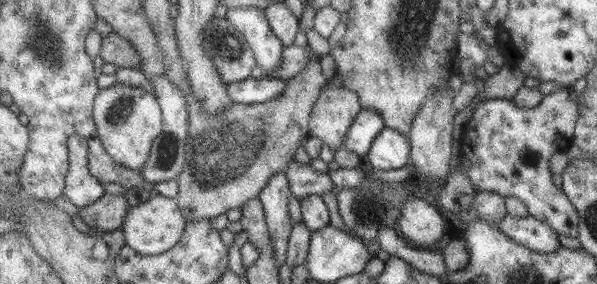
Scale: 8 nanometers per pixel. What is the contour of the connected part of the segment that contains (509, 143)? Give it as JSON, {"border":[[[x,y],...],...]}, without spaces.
{"border":[[[571,86],[554,90],[544,96],[534,108],[518,108],[510,99],[485,99],[480,101],[465,127],[460,141],[459,161],[462,172],[467,172],[476,193],[497,192],[500,196],[518,197],[529,208],[529,215],[541,220],[556,233],[578,236],[578,214],[562,188],[554,185],[549,160],[556,152],[565,152],[573,142],[575,124],[579,117],[579,94]]]}

